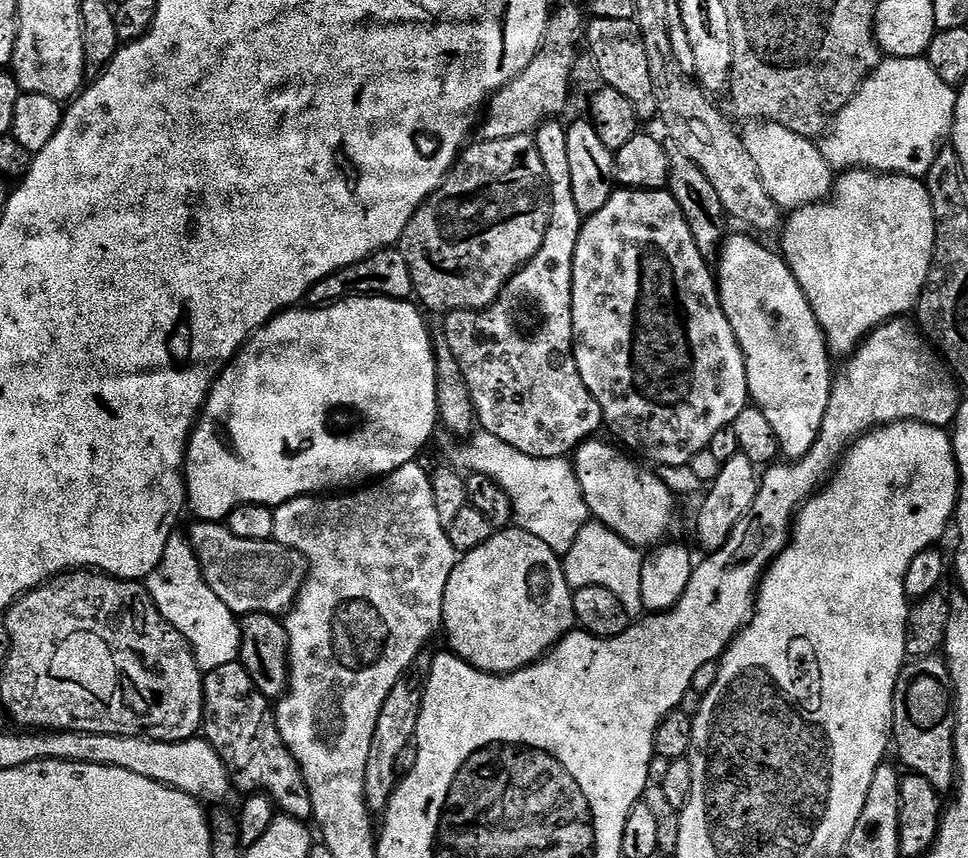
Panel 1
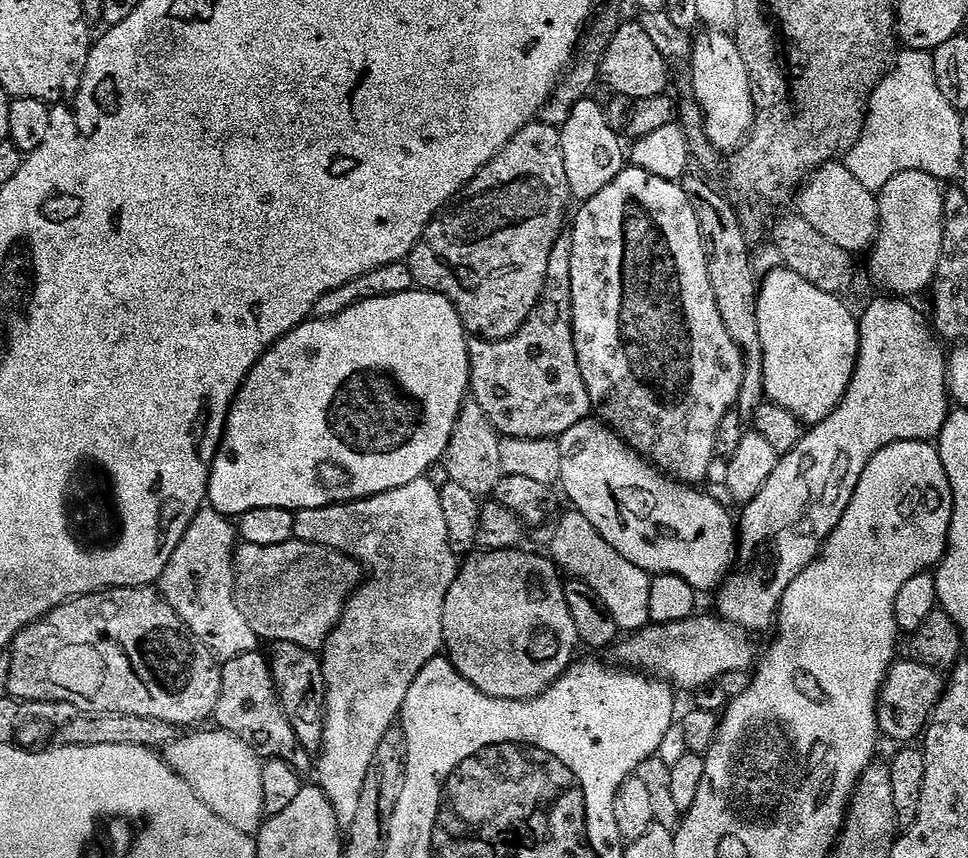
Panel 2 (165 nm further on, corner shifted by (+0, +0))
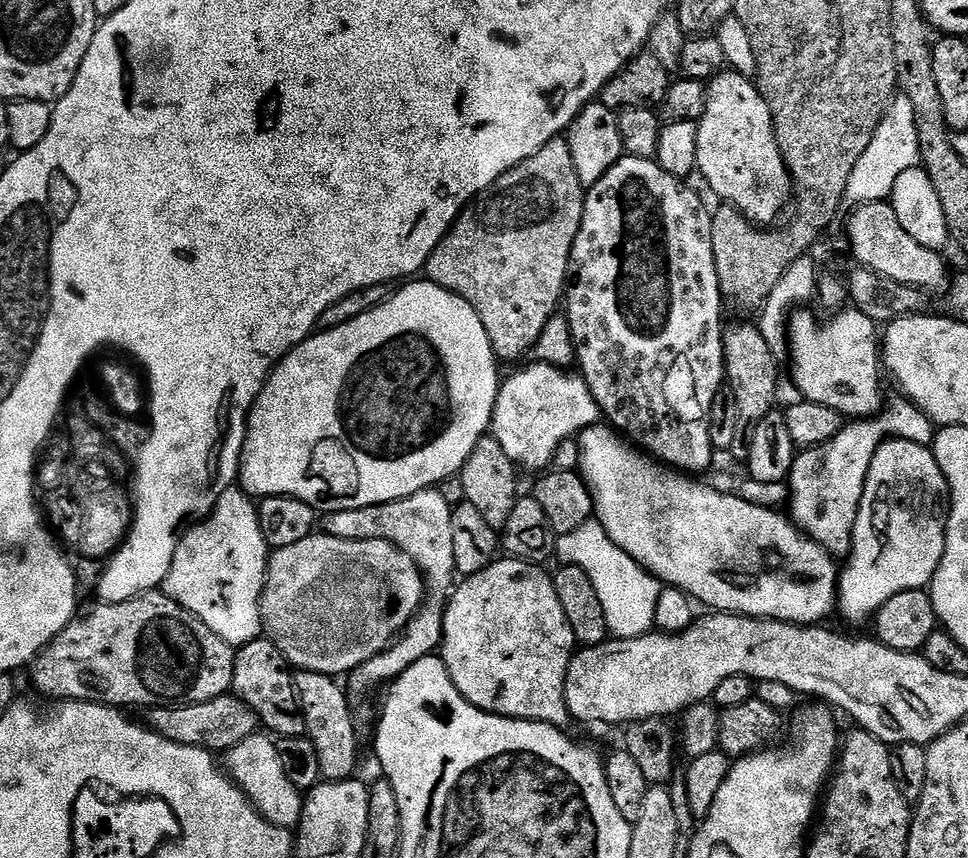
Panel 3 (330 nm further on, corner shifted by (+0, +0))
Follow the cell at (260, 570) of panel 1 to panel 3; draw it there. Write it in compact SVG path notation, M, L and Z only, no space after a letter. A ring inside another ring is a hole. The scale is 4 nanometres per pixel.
M313 534L302 538L302 542L294 542L294 546L277 548L269 555L268 573L264 579L264 589L260 595L260 626L263 635L274 646L278 646L278 650L293 669L340 678L340 675L343 677L345 674L350 674L358 666L370 662L379 652L385 652L400 633L408 627L413 616L419 612L421 604L424 603L425 595L424 580L416 563L401 548L395 548L390 542L385 540L347 540L346 538Z

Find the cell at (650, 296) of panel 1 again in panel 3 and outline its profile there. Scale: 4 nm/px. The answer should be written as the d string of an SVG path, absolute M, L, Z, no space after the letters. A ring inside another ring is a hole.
M625 154L597 184L587 189L582 226L578 230L578 238L574 238L574 246L568 263L570 283L566 288L566 308L568 304L566 315L572 331L572 343L576 345L579 375L583 376L590 394L594 394L603 419L619 435L627 438L637 449L643 450L653 460L684 474L700 474L696 472L707 473L713 467L711 464L714 449L708 433L708 419L710 406L714 402L714 394L722 391L726 384L724 332L722 327L720 328L722 297L718 274L714 266L714 250L710 242L712 229L710 212L709 209L704 209L703 202L684 184L687 183L666 174L666 170L662 170L655 159L643 160Z

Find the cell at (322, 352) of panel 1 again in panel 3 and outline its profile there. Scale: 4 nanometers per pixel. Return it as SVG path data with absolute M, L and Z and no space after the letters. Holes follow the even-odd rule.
M416 282L405 283L401 292L400 289L393 291L385 304L354 318L354 322L346 322L346 326L338 326L334 330L317 331L307 340L303 340L272 369L263 390L260 391L260 397L252 403L252 410L246 416L248 433L244 436L244 453L240 456L238 484L249 496L289 496L306 502L320 514L358 510L401 500L410 494L418 494L424 488L436 488L443 480L449 480L463 468L474 446L478 446L478 442L484 439L492 427L492 411L496 395L500 392L502 375L496 369L498 361L486 334L486 326L482 326L482 318L478 318L474 306L437 284L412 283Z

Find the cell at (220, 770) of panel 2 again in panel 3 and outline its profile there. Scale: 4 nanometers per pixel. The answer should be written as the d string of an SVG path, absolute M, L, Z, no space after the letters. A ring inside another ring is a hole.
M257 734L246 738L246 742L238 742L238 746L228 751L226 760L227 775L244 791L252 807L261 816L279 828L292 830L299 825L304 809L302 792L292 785L290 778L286 778L286 770L282 770L282 758L278 754L273 737Z

